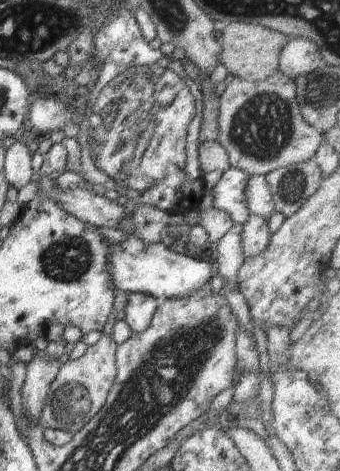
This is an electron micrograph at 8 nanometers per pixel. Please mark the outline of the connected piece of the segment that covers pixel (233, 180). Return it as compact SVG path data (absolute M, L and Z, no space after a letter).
M236 168L222 172L220 180L211 189L213 207L226 212L235 224L243 223L250 214L245 196L245 185L248 174Z

